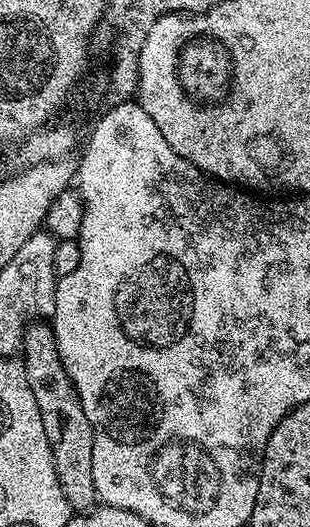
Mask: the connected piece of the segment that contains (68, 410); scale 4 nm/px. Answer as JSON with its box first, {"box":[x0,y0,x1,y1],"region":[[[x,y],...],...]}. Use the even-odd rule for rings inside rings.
{"box":[21,324,97,511],"region":[[[28,324],[23,336],[21,360],[25,375],[29,379],[29,391],[33,391],[33,399],[37,399],[41,427],[45,427],[45,439],[49,439],[49,451],[53,455],[53,463],[57,471],[57,479],[61,483],[61,491],[65,491],[65,499],[71,504],[72,510],[86,511],[92,508],[97,501],[95,484],[93,483],[93,427],[89,423],[89,419],[85,419],[85,407],[81,407],[79,392],[73,387],[73,383],[61,363],[55,331],[50,324]]]}

